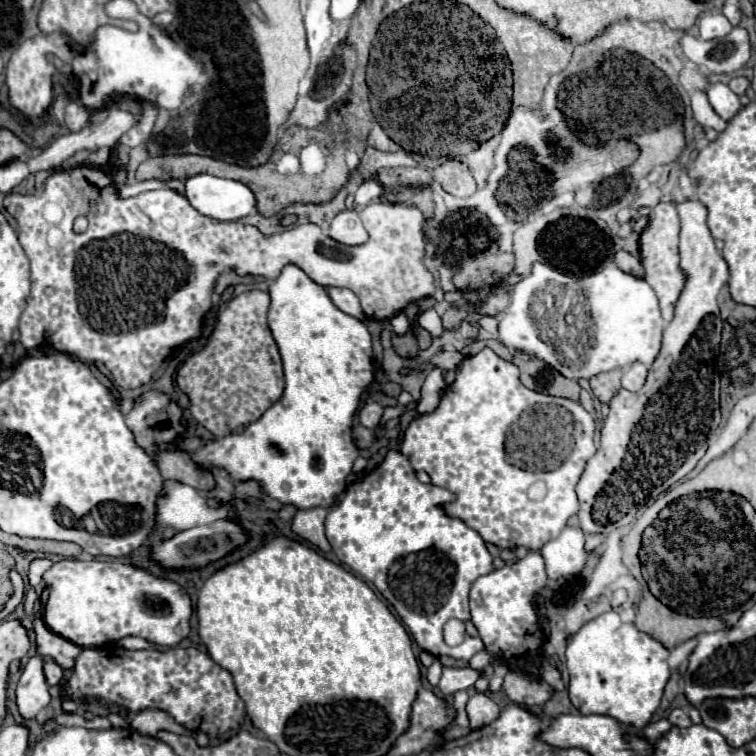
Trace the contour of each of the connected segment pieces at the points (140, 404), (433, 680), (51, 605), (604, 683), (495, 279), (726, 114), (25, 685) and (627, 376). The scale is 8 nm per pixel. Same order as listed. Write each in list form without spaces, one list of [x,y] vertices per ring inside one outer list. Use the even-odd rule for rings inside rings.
[[[286,265],[280,277],[272,281],[270,297],[272,303],[268,311],[268,325],[284,361],[286,387],[282,397],[258,421],[246,425],[242,433],[202,441],[196,435],[188,435],[182,409],[176,401],[158,389],[148,389],[136,397],[134,407],[126,415],[126,425],[134,433],[136,445],[142,447],[150,457],[156,457],[160,451],[178,449],[188,453],[202,469],[222,467],[232,483],[256,481],[262,493],[282,503],[296,505],[298,509],[330,507],[334,499],[346,489],[346,477],[352,473],[352,465],[358,457],[358,447],[352,441],[352,419],[358,409],[362,391],[375,378],[372,337],[360,319],[338,311],[326,289],[314,283],[296,265]]]
[[[435,657],[432,665],[427,669],[426,679],[432,686],[437,686],[442,673],[442,664],[438,657]]]
[[[98,558],[92,561],[62,559],[44,573],[44,581],[50,591],[42,617],[46,627],[80,647],[102,647],[106,643],[114,643],[128,635],[142,637],[148,643],[160,647],[176,647],[190,633],[192,603],[188,593],[178,583],[166,577],[156,577],[150,571],[138,569],[134,565]]]
[[[604,613],[568,639],[566,667],[570,673],[570,701],[580,713],[608,715],[620,725],[642,729],[656,713],[664,685],[670,679],[668,655],[670,651],[656,639],[638,631],[634,625],[624,625],[618,613]]]
[[[492,247],[492,251],[482,253],[482,257],[474,255],[472,259],[460,263],[460,269],[452,277],[452,283],[458,291],[486,291],[506,279],[512,269],[514,255]]]
[[[712,83],[706,93],[708,93],[708,101],[710,101],[712,109],[714,109],[724,121],[730,121],[730,119],[740,111],[740,107],[742,107],[738,95],[732,93],[726,83]]]
[[[34,655],[22,671],[16,687],[16,705],[22,719],[34,719],[50,703],[46,677],[42,675],[42,657]]]
[[[634,363],[624,371],[622,387],[628,389],[628,391],[638,391],[638,389],[642,389],[646,375],[648,375],[648,367],[642,365],[642,363]]]

